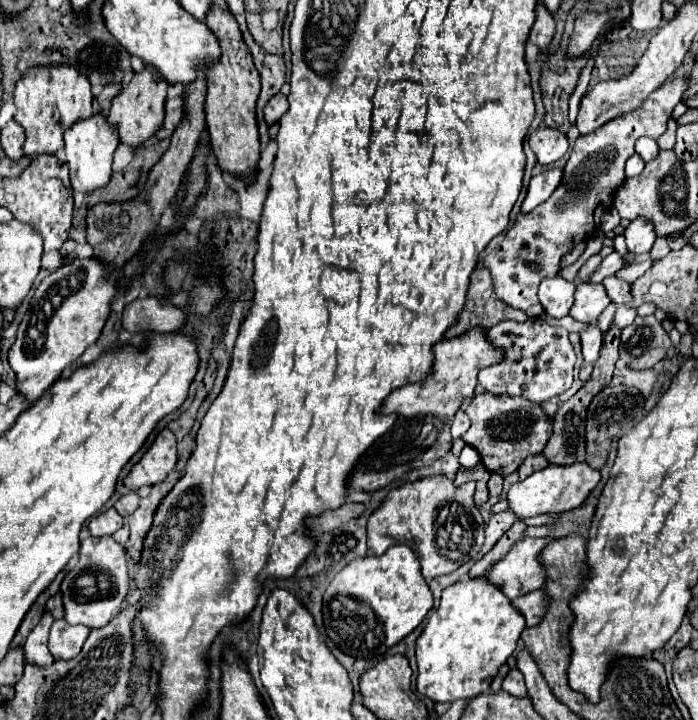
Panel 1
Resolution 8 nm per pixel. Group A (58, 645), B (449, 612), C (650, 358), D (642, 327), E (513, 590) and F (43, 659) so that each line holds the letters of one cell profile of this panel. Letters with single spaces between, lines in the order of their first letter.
A
B
C D
E
F

